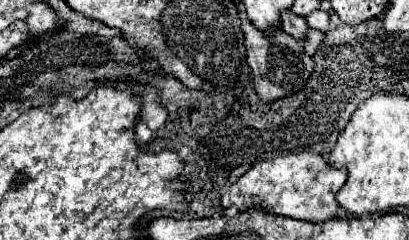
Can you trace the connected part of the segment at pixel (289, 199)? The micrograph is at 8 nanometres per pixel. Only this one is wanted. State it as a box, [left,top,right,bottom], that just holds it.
[229,153,347,223]

